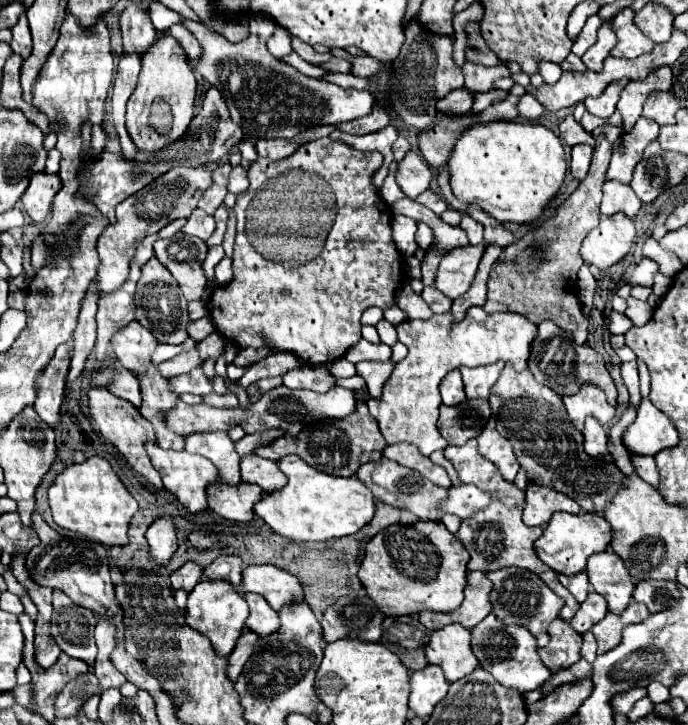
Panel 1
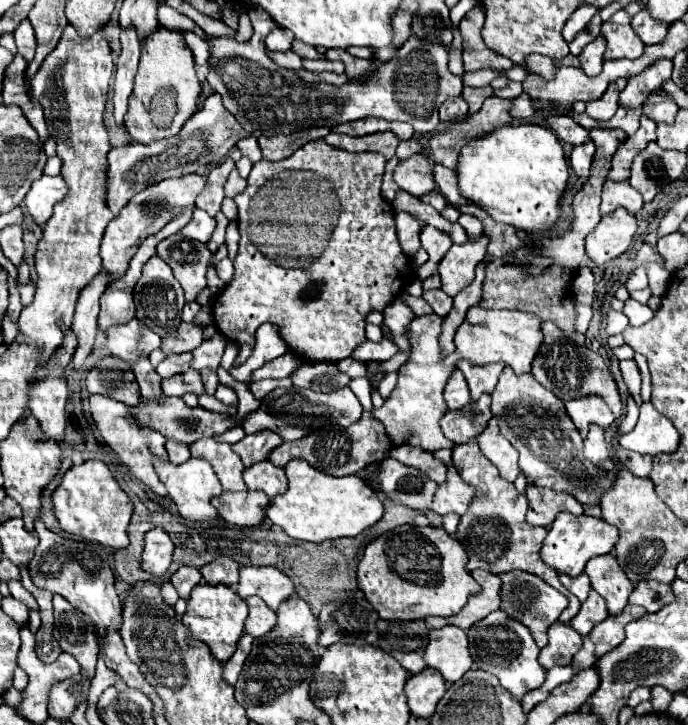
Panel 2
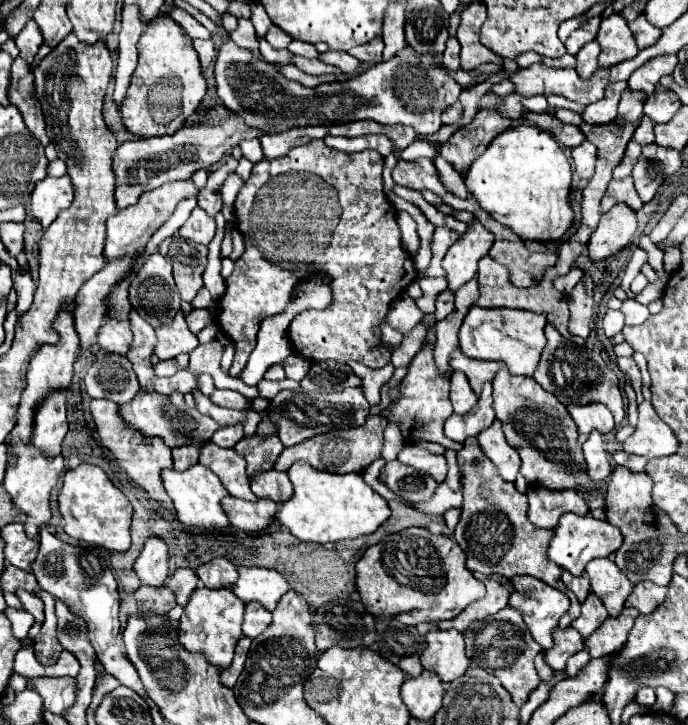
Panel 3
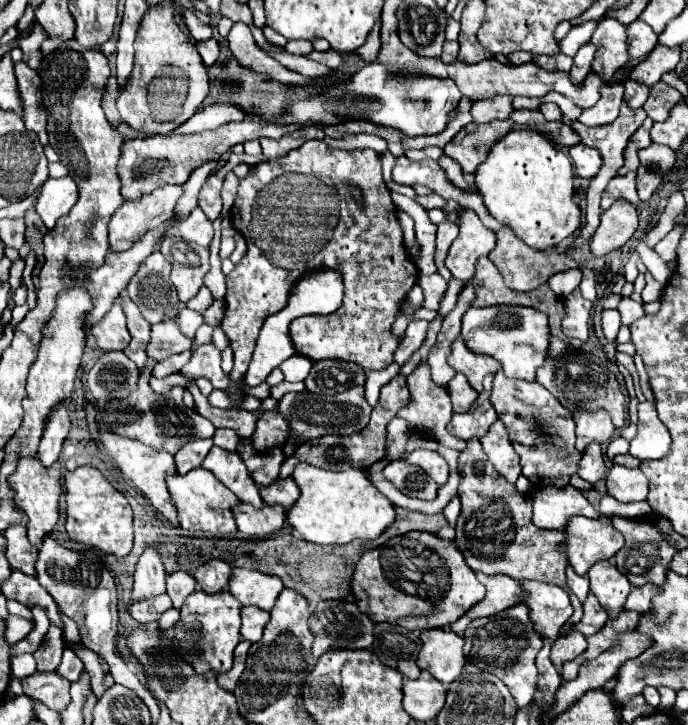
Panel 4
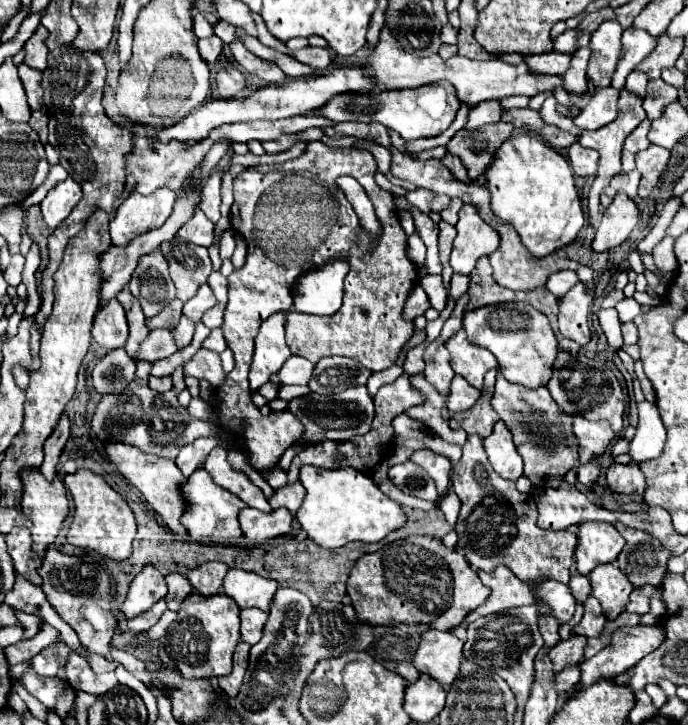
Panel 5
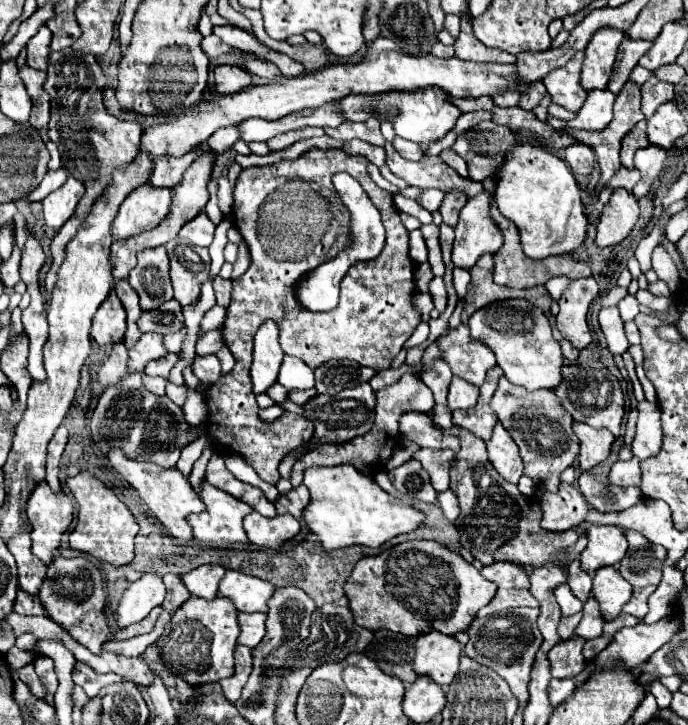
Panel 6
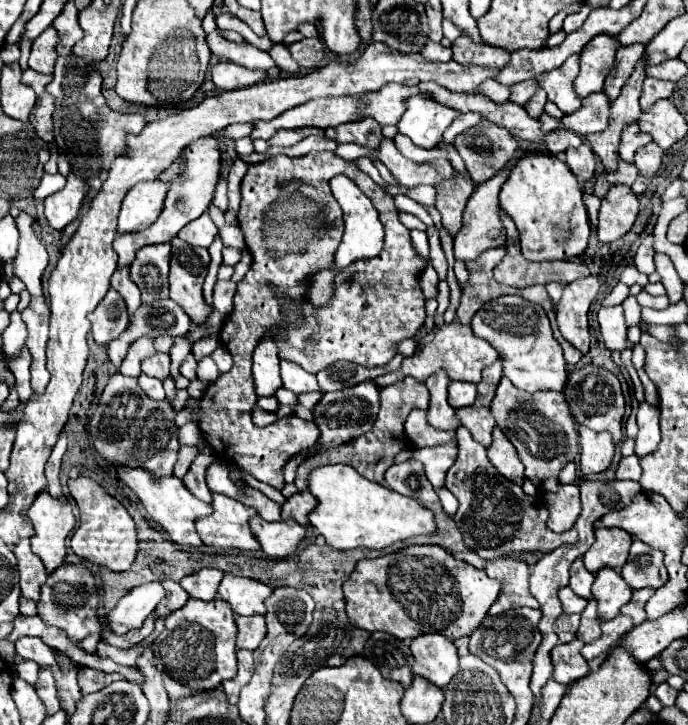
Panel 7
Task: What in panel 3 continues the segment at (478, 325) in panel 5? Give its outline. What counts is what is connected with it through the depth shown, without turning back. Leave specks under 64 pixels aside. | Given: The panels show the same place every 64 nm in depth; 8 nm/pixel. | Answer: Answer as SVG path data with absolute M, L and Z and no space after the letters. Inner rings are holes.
M472 306L460 328L460 348L464 350L466 356L478 360L504 362L510 374L514 376L532 376L546 346L544 326L546 326L544 314L528 310L512 310L512 308Z

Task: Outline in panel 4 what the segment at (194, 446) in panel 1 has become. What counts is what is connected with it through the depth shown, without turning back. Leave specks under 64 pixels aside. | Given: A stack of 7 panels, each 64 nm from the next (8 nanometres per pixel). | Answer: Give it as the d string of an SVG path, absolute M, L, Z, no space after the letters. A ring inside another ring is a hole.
M214 446L204 458L202 466L210 470L228 490L232 490L240 498L240 502L252 504L254 508L264 506L264 500L258 492L256 482L250 478L248 468L244 466L242 458L236 452L228 452Z

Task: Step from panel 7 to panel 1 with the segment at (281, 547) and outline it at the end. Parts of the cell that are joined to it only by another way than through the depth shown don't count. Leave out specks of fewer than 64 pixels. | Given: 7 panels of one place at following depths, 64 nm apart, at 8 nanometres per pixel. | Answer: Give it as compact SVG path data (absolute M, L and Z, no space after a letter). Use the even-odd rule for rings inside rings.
M218 482L216 488L208 488L208 506L230 522L254 520L254 504L260 502L262 490L256 484L242 482L238 488Z

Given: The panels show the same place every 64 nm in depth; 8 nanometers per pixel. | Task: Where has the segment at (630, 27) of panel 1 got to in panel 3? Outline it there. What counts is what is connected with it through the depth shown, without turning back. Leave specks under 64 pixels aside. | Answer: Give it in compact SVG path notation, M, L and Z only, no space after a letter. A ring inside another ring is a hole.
M612 14L602 20L596 42L600 44L602 50L598 56L600 68L612 68L614 64L630 60L638 52L628 22L618 14Z

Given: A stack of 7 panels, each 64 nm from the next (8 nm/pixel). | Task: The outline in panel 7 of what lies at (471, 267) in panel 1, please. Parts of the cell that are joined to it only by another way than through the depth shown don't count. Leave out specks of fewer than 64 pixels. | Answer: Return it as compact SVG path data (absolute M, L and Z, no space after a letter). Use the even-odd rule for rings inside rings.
M518 156L514 160L510 160L492 180L476 186L476 190L472 192L466 210L464 210L464 226L458 232L458 236L454 238L454 254L458 260L474 260L478 254L482 254L488 248L496 248L502 246L506 242L506 230L500 222L500 202L498 202L498 192L502 188L502 184L508 180L510 170L516 166Z

